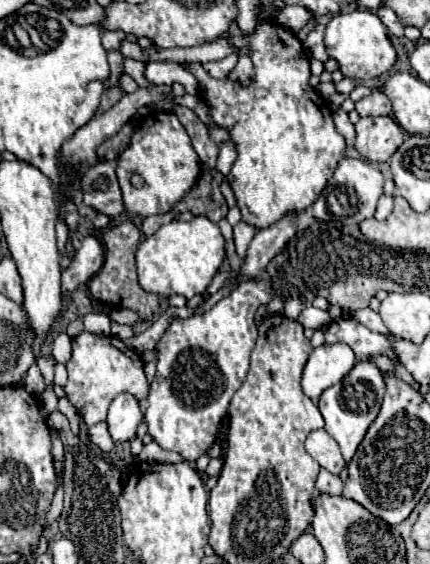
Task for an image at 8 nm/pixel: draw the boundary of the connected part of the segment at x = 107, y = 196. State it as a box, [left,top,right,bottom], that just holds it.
[80,160,124,218]

